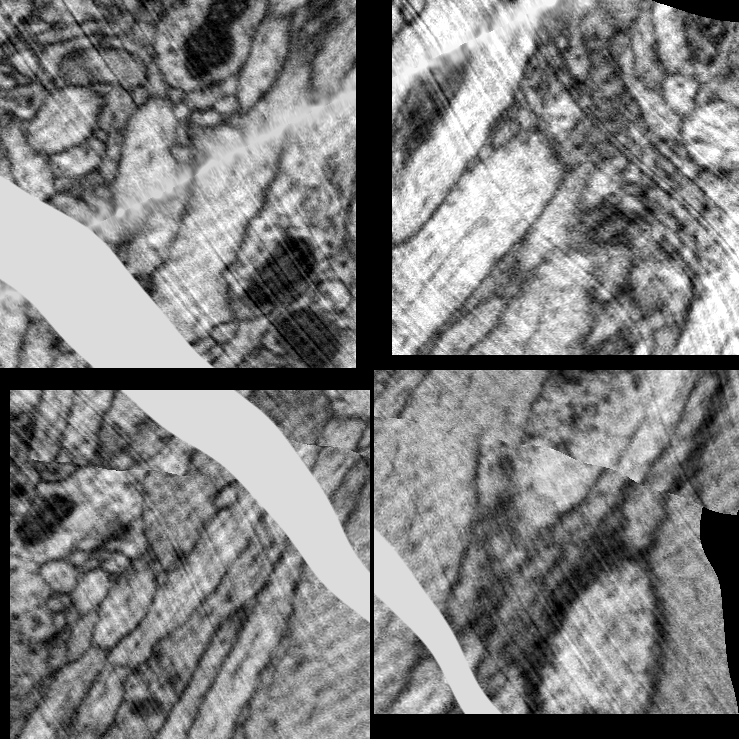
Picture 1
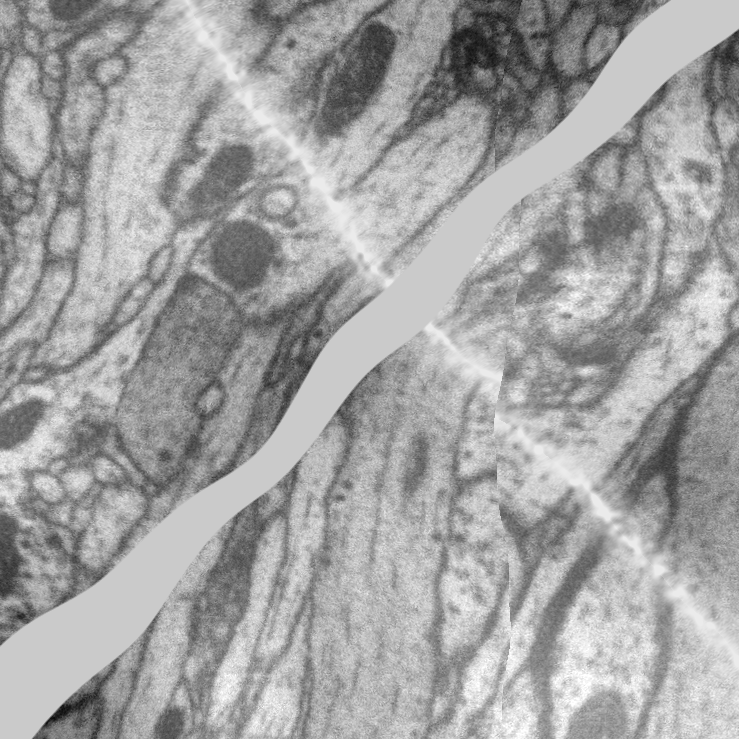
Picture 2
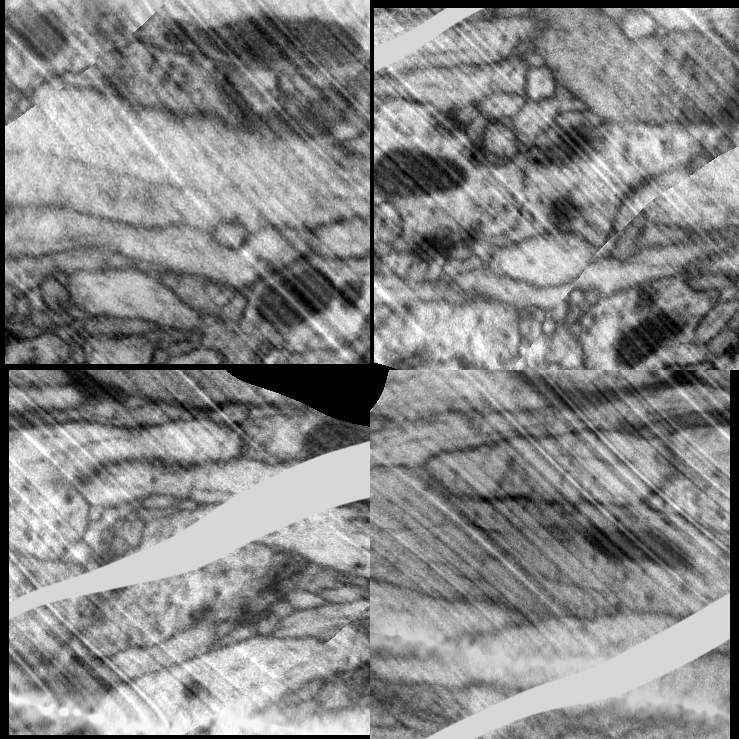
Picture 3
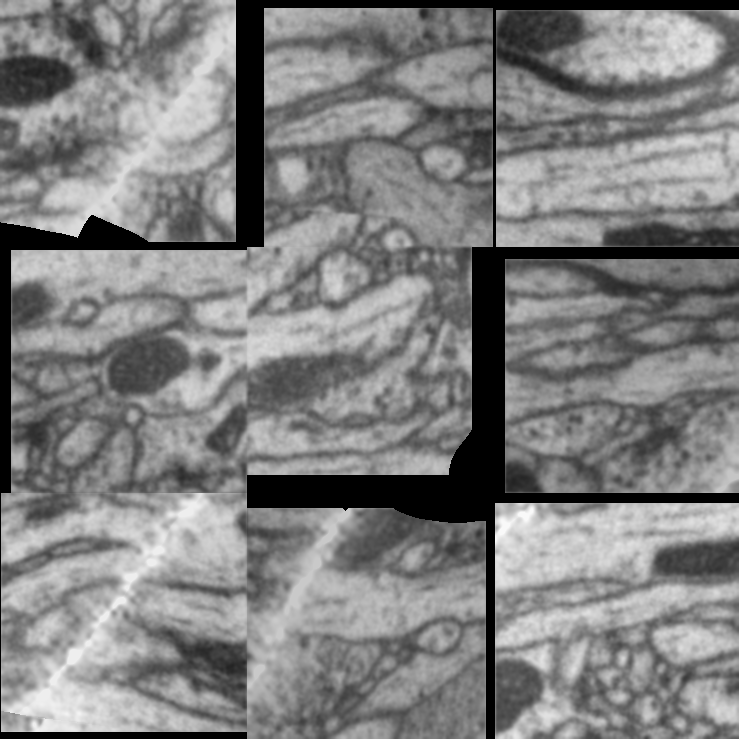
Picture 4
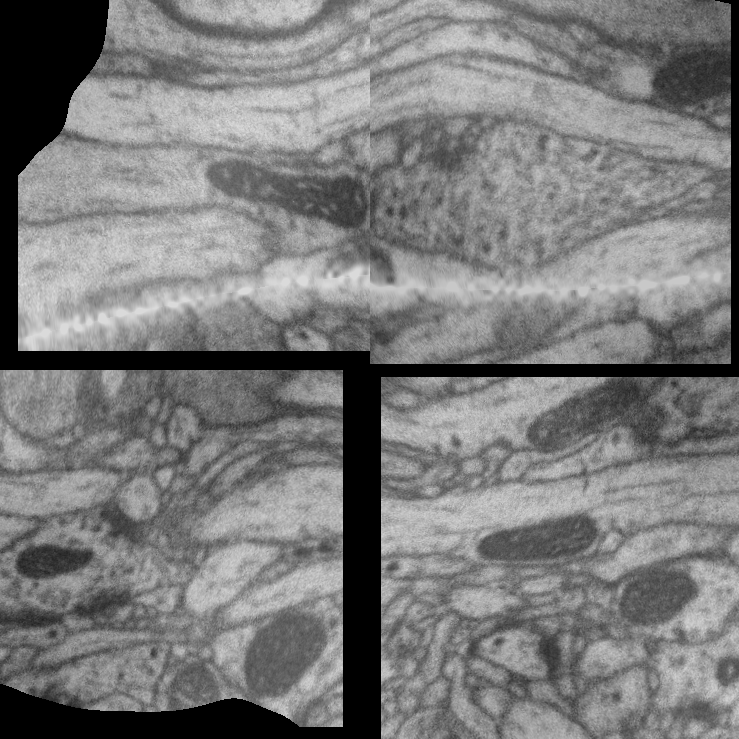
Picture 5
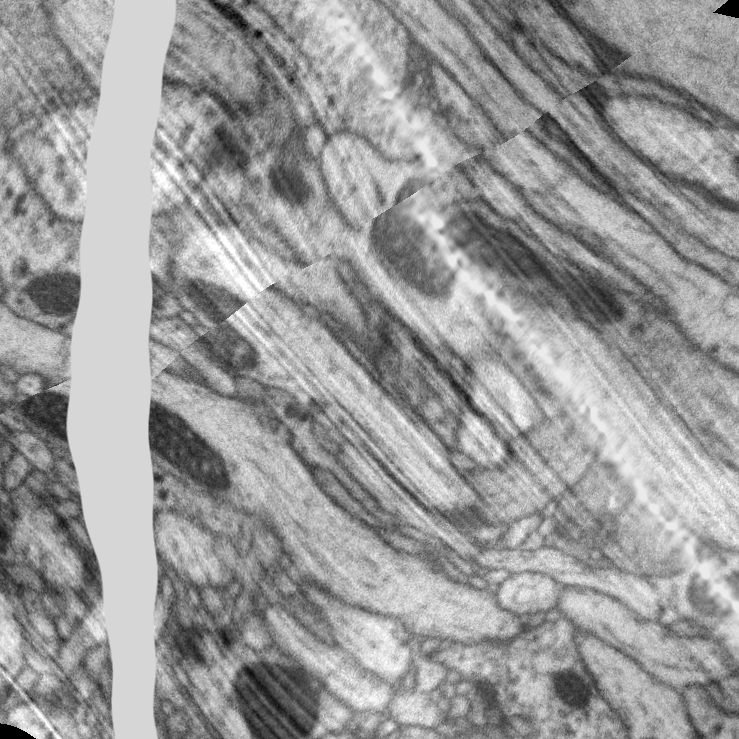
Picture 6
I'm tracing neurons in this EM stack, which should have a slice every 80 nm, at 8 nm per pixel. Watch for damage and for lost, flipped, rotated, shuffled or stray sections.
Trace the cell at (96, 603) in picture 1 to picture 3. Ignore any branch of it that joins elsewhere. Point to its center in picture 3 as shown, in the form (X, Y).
(533, 118)

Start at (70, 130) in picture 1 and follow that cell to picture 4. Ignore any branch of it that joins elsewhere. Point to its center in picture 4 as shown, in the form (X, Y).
(72, 449)

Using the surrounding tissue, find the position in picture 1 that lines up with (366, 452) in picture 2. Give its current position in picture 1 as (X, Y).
(395, 440)

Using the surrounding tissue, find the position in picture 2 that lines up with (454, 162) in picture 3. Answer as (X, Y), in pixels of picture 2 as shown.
(20, 526)

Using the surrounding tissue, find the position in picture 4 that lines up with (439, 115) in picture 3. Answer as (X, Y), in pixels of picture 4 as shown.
(54, 21)

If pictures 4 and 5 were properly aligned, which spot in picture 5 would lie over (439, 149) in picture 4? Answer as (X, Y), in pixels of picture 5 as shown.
(311, 338)

